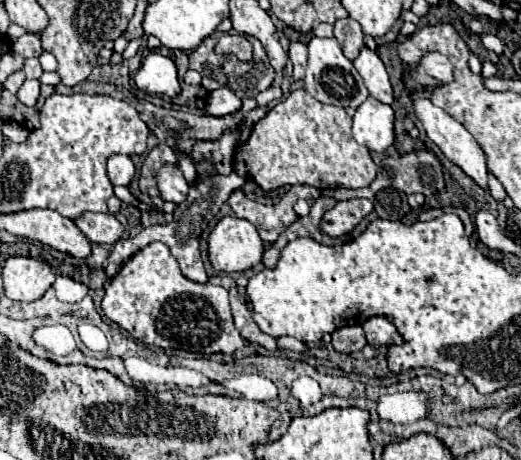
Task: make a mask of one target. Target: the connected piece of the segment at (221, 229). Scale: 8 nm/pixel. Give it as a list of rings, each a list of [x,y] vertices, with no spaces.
[[[222,218],[208,238],[210,262],[218,272],[246,272],[262,262],[264,242],[248,220]]]

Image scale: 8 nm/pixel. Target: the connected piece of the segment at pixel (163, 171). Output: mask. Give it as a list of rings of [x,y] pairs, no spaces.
[[[162,166],[156,176],[156,182],[160,188],[162,200],[174,202],[174,204],[180,204],[186,200],[188,184],[186,184],[178,166]]]

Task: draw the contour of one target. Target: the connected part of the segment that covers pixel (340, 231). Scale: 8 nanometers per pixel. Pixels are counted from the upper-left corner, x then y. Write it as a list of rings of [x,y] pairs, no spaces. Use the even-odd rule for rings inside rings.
[[[352,198],[338,202],[332,210],[326,212],[326,216],[322,216],[320,232],[332,238],[340,238],[344,234],[350,234],[354,226],[370,212],[372,212],[372,202],[368,198]]]

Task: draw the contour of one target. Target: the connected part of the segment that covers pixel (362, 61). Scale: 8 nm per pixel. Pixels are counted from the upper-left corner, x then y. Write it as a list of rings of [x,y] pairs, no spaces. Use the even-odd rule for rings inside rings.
[[[364,46],[360,56],[354,60],[354,66],[358,68],[370,96],[384,102],[384,104],[392,104],[392,100],[394,100],[392,98],[392,86],[390,86],[388,72],[386,72],[380,56]]]

